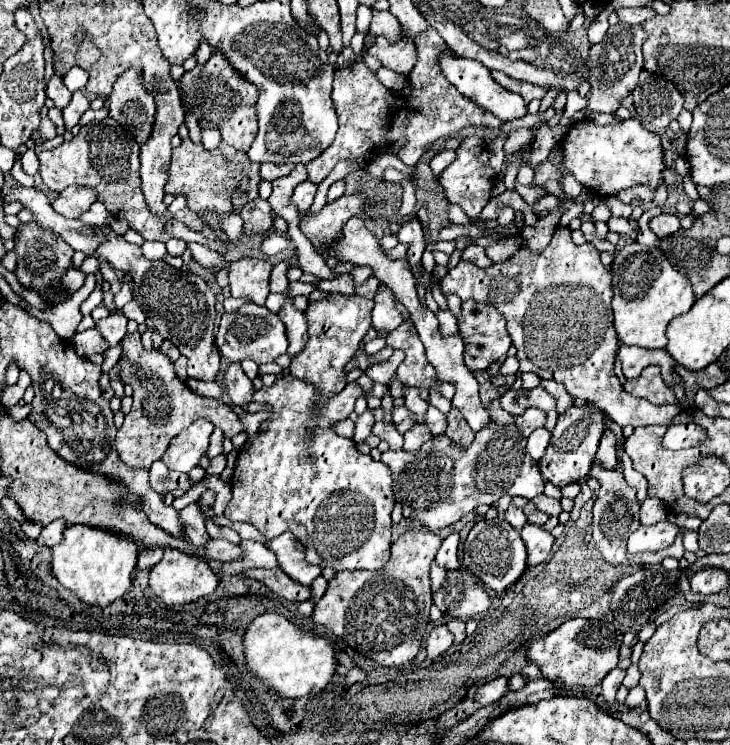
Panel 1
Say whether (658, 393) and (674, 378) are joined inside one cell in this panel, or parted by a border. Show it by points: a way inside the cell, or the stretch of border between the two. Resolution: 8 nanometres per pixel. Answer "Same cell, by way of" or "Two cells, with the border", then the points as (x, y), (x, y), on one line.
Two cells, with the border (627, 380), (639, 377), (648, 365), (659, 365), (663, 379), (667, 386), (670, 387)

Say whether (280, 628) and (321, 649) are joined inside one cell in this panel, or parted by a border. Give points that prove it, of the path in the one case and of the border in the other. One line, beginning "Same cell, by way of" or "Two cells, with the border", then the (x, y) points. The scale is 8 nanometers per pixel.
Same cell, by way of (300, 645)

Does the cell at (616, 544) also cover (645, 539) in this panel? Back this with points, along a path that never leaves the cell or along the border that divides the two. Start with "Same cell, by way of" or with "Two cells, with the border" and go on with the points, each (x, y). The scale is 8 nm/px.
Two cells, with the border (637, 530), (627, 540), (627, 550), (633, 554), (664, 550), (666, 547), (673, 545), (676, 537), (682, 532)

